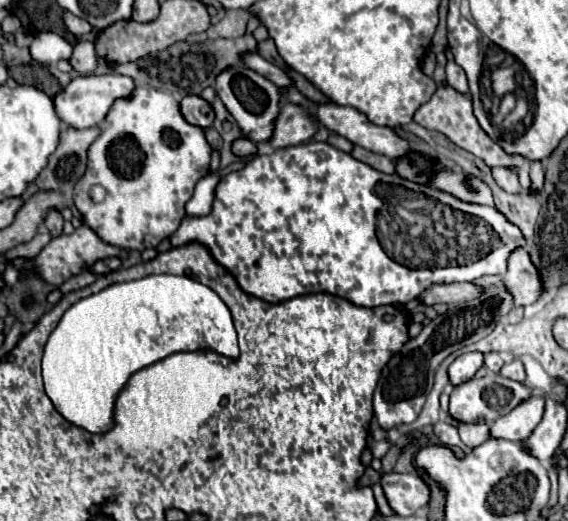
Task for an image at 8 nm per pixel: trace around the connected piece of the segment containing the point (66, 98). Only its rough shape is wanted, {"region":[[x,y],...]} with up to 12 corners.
{"region":[[76,76],[52,96],[72,128],[104,122],[116,98],[134,90],[128,76]]}

